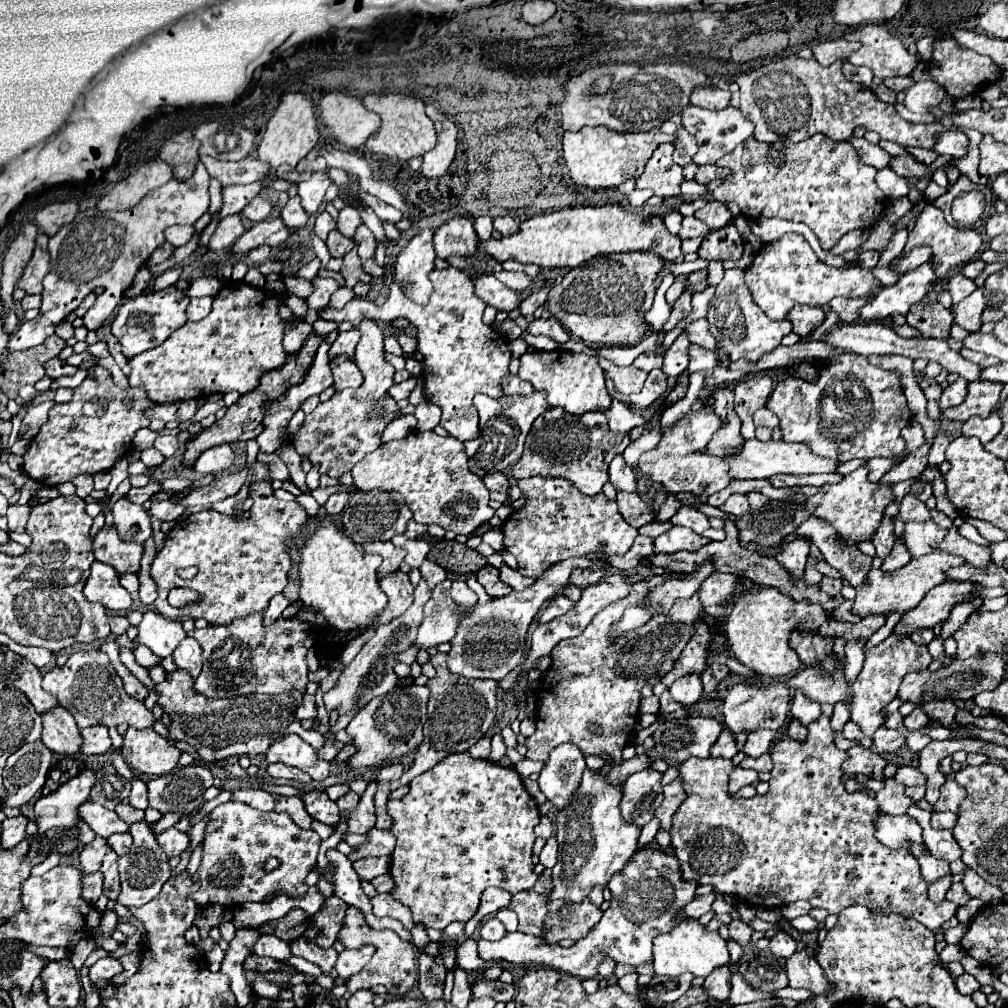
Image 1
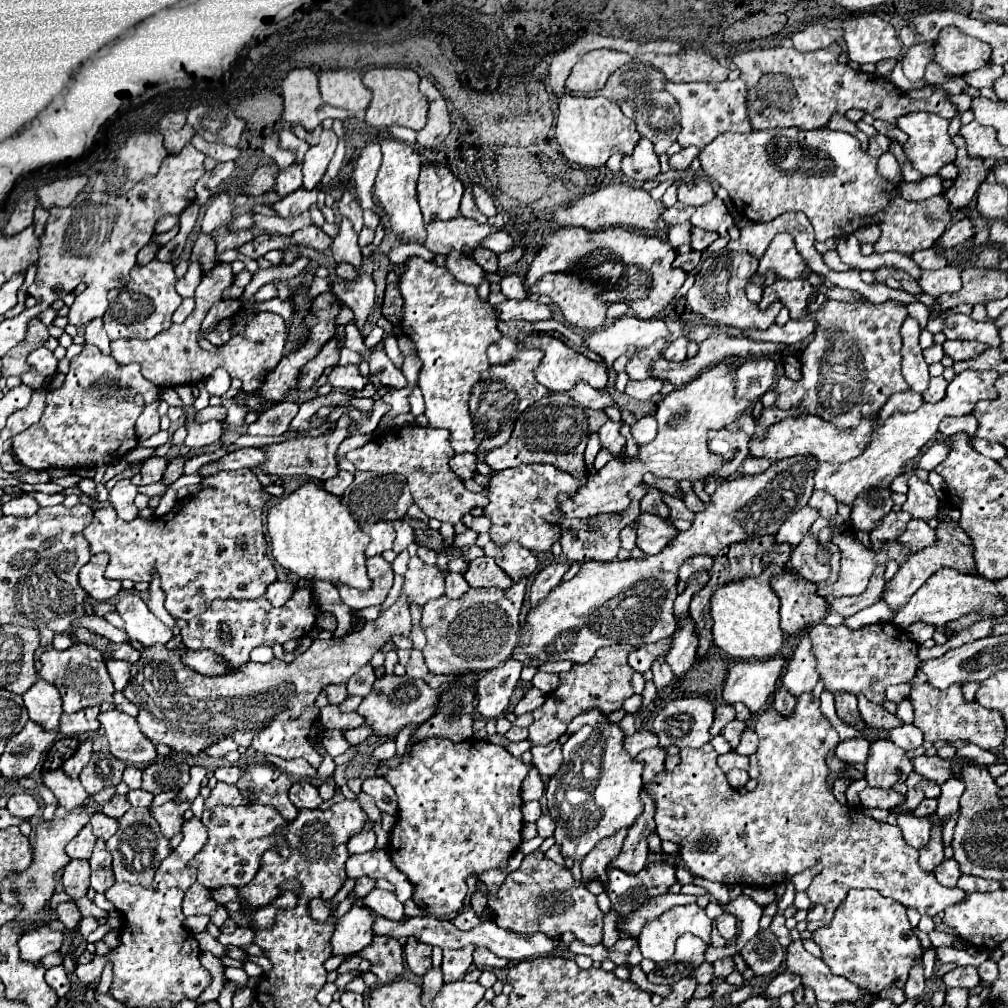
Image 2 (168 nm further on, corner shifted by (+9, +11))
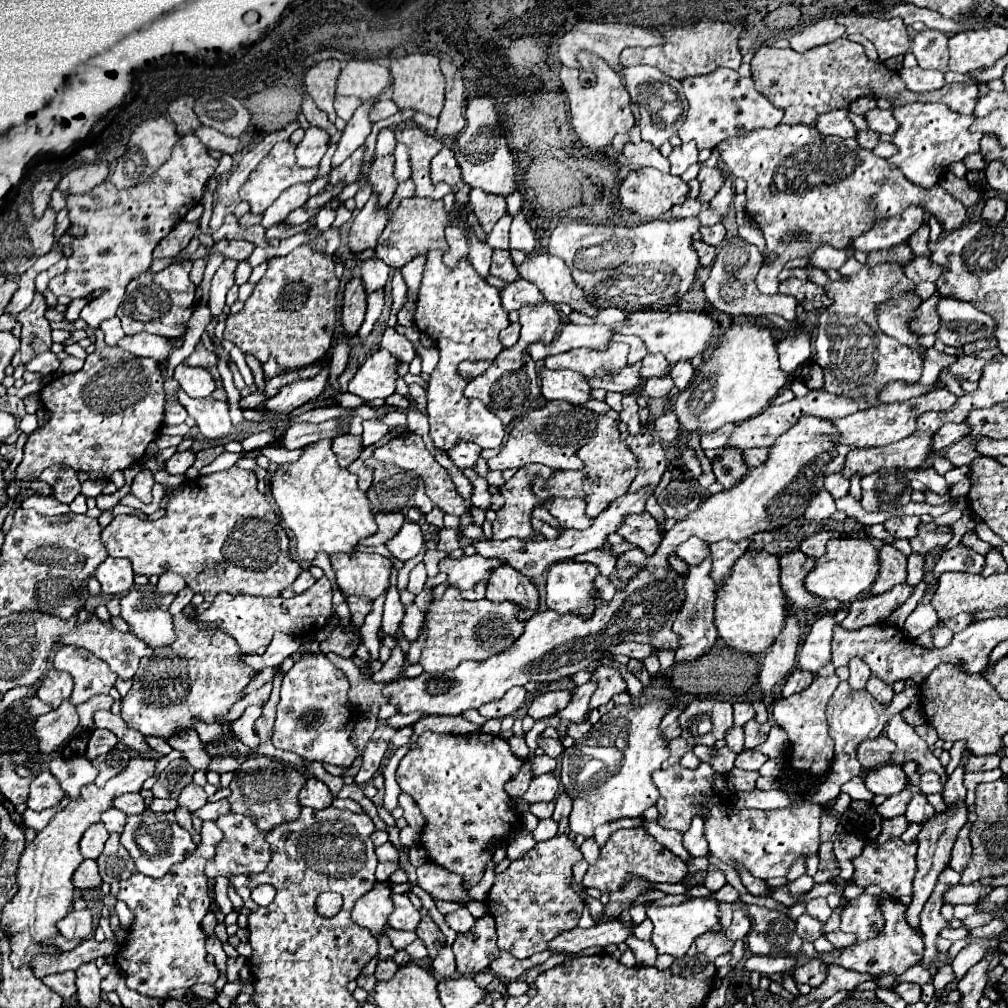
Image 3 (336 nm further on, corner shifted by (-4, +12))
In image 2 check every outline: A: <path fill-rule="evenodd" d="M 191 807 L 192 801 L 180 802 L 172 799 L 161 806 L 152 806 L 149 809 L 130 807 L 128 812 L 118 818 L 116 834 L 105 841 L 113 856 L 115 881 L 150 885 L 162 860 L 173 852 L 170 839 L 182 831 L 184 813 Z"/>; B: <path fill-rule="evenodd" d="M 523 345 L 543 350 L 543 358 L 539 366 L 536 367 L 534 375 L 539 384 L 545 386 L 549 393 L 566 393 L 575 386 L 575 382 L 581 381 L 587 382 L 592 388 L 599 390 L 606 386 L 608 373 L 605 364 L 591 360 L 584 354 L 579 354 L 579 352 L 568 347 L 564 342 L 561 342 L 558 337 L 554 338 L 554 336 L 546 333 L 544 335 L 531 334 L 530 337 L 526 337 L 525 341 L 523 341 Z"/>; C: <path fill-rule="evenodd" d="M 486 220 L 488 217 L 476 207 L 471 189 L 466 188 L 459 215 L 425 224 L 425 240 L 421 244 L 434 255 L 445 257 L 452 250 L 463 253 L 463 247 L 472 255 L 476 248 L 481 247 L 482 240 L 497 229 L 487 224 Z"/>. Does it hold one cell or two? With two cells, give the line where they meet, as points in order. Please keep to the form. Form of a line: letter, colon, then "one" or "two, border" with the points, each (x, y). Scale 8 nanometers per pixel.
A: two, border (149, 809), (159, 829), (169, 839)
B: one
C: two, border (459, 215), (471, 218), (478, 223), (486, 224)

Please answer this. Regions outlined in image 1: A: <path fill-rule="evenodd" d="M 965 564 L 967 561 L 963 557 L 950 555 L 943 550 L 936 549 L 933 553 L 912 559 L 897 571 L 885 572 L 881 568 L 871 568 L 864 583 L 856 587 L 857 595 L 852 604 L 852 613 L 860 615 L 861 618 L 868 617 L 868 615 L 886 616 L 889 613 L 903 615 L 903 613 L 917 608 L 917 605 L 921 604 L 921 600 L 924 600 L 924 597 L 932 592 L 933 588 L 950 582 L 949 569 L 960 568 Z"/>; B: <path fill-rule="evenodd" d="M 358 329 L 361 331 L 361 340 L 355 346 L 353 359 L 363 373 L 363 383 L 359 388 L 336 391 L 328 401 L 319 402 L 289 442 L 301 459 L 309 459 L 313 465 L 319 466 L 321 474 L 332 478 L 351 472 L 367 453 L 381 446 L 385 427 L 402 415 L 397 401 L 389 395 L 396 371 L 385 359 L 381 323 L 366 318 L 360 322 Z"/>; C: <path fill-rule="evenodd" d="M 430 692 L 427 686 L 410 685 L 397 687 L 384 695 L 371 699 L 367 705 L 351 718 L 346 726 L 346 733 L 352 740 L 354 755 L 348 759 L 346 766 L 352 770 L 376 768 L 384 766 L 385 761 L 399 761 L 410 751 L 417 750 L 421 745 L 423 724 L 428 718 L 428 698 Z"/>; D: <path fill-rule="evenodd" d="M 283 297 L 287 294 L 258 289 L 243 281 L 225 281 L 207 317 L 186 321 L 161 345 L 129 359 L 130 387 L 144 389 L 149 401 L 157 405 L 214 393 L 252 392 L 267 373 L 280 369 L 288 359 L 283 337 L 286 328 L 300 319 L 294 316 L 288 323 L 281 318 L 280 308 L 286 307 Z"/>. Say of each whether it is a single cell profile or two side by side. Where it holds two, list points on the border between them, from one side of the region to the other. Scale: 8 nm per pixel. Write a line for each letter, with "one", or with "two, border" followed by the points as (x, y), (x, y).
A: one
B: one
C: one
D: one

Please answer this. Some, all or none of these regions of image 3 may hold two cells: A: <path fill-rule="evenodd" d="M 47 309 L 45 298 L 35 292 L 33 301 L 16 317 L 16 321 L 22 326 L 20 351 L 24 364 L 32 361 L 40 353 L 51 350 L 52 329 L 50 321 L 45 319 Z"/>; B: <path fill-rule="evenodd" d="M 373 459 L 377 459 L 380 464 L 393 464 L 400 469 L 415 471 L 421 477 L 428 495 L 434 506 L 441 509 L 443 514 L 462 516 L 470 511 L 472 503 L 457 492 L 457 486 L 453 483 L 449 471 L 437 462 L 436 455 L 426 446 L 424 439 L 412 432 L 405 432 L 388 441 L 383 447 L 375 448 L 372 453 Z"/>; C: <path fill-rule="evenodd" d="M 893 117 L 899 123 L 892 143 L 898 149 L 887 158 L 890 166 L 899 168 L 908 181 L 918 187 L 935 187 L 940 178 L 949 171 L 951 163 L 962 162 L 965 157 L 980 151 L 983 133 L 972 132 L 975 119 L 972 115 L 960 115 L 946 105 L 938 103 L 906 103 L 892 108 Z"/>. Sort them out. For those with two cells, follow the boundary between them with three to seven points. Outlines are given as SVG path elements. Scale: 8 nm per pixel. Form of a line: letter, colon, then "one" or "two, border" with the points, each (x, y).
A: one
B: one
C: one

